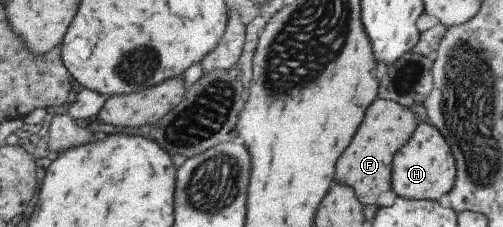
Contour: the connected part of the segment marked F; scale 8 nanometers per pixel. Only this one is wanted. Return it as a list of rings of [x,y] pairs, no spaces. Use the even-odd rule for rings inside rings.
[[[380,98],[373,101],[370,113],[366,113],[366,121],[362,121],[362,129],[358,129],[350,149],[346,149],[342,161],[338,161],[338,183],[350,185],[358,193],[362,205],[374,205],[380,193],[390,189],[391,161],[396,151],[410,139],[414,127],[414,115],[406,106]]]

